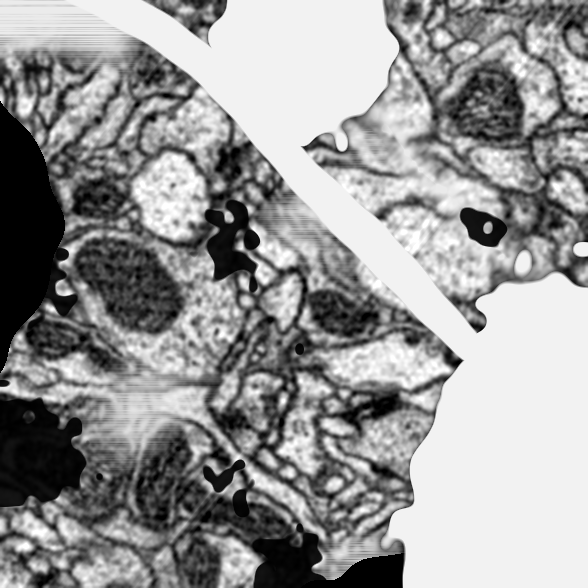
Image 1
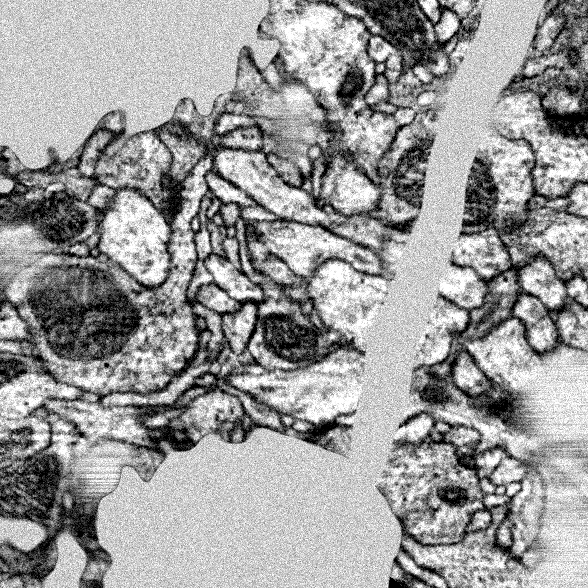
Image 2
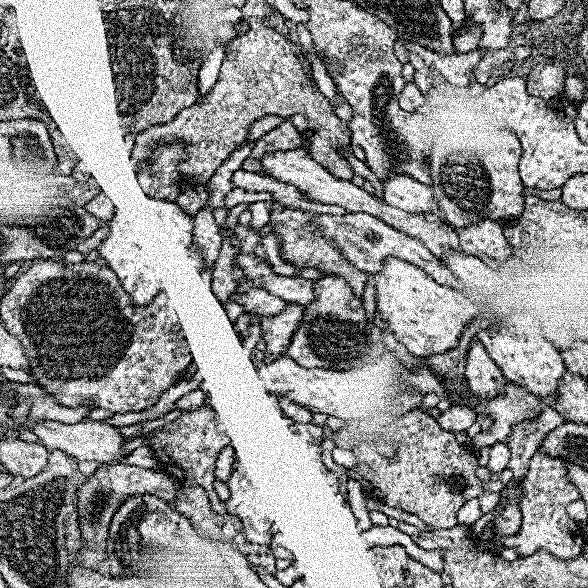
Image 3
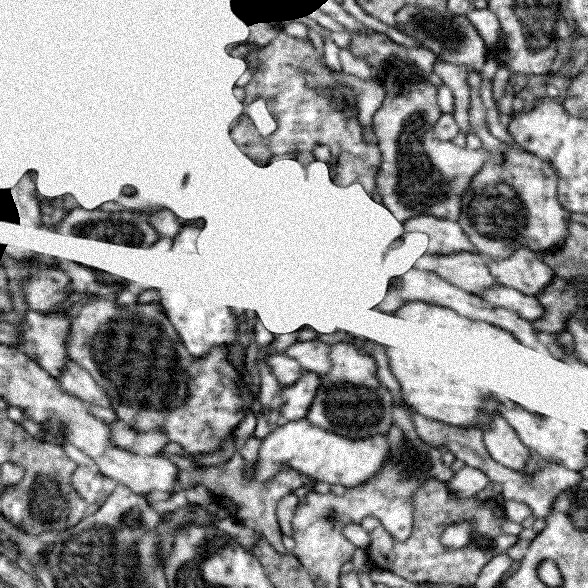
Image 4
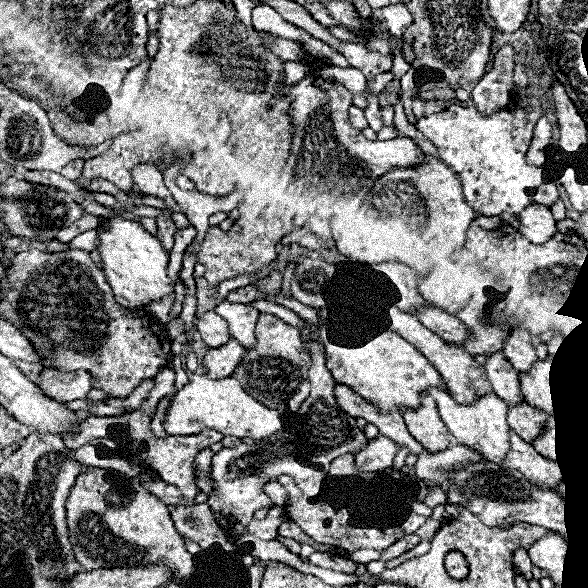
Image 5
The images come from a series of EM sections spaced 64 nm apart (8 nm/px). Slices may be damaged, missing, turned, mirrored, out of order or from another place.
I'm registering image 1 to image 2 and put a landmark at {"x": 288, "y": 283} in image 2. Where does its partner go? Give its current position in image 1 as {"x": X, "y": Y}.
{"x": 343, "y": 262}

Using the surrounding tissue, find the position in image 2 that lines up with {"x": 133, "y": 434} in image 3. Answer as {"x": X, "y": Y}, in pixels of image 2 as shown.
{"x": 142, "y": 415}

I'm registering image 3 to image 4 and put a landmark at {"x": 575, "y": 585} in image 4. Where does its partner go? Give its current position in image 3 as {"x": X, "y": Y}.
{"x": 541, "y": 538}

